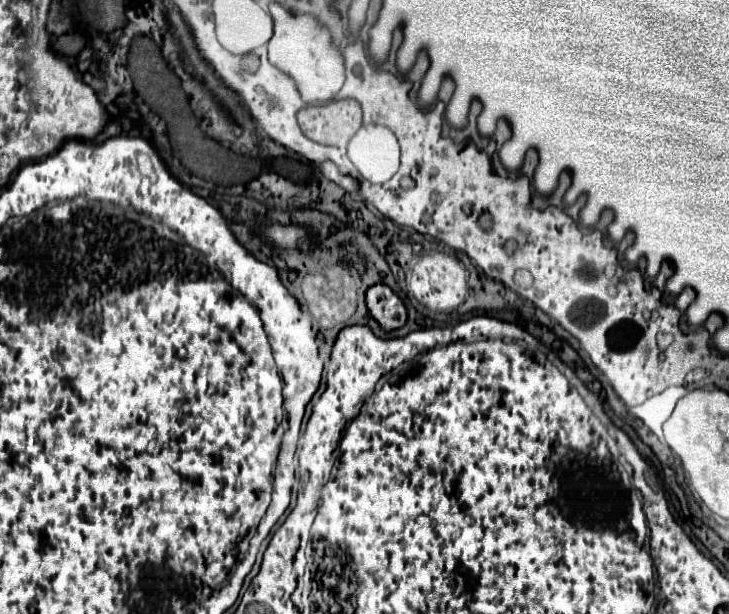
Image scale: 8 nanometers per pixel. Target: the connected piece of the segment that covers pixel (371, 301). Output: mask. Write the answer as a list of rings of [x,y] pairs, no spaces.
[[[378,283],[366,291],[366,307],[382,329],[392,331],[406,323],[406,307],[390,287]]]

